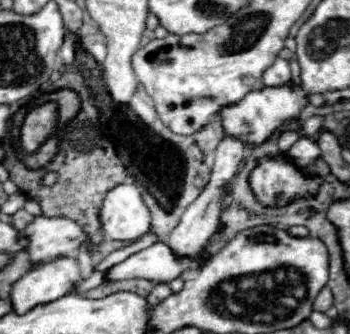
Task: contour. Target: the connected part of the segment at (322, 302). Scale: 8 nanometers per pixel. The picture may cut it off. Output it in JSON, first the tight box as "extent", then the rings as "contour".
{"extent":[313,286,333,312],"contour":[[[325,286],[325,288],[319,292],[319,296],[315,298],[313,310],[317,310],[317,312],[327,312],[327,310],[331,308],[331,304],[333,304],[333,296],[331,296],[331,290]]]}

